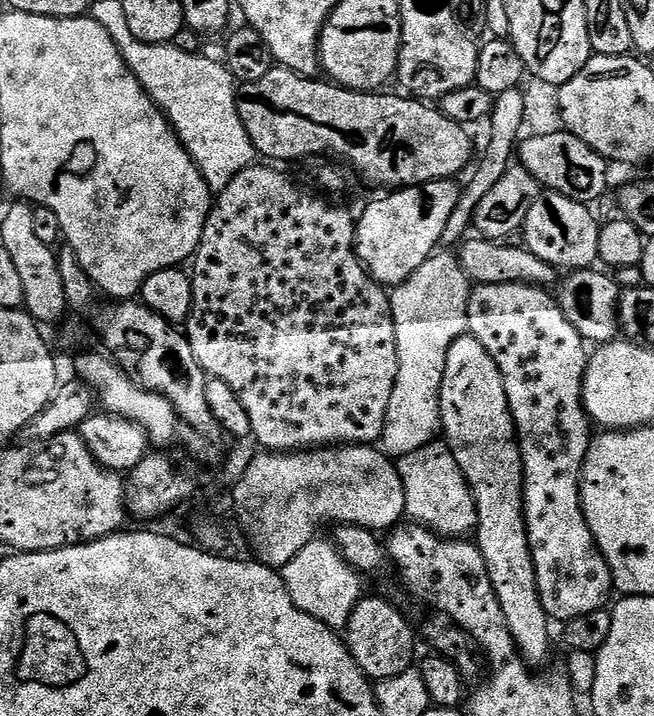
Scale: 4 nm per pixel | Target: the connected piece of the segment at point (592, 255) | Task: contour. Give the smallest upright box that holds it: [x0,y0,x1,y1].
[523,191,602,270]

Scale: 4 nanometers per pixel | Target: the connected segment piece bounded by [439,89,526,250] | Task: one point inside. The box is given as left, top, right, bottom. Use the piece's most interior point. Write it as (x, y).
(508, 114)

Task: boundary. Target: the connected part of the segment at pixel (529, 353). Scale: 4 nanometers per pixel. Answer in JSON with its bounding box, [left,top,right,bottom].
[467,284,614,622]

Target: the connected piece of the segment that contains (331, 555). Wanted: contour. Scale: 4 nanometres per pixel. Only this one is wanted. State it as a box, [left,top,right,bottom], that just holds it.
[282,538,362,630]

